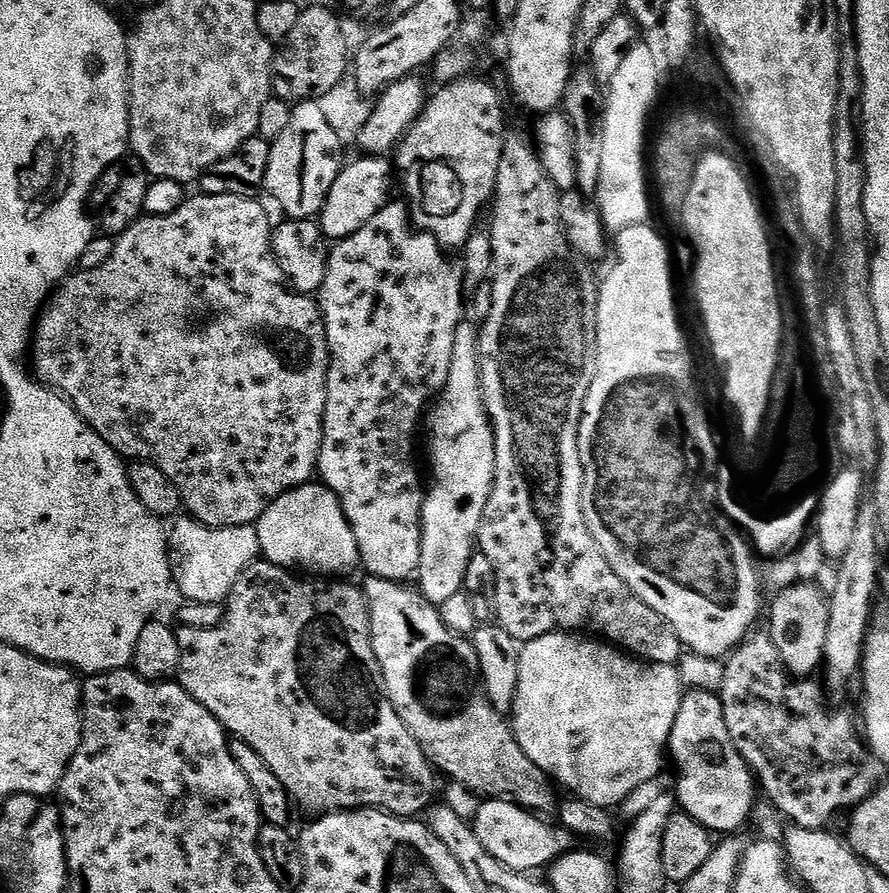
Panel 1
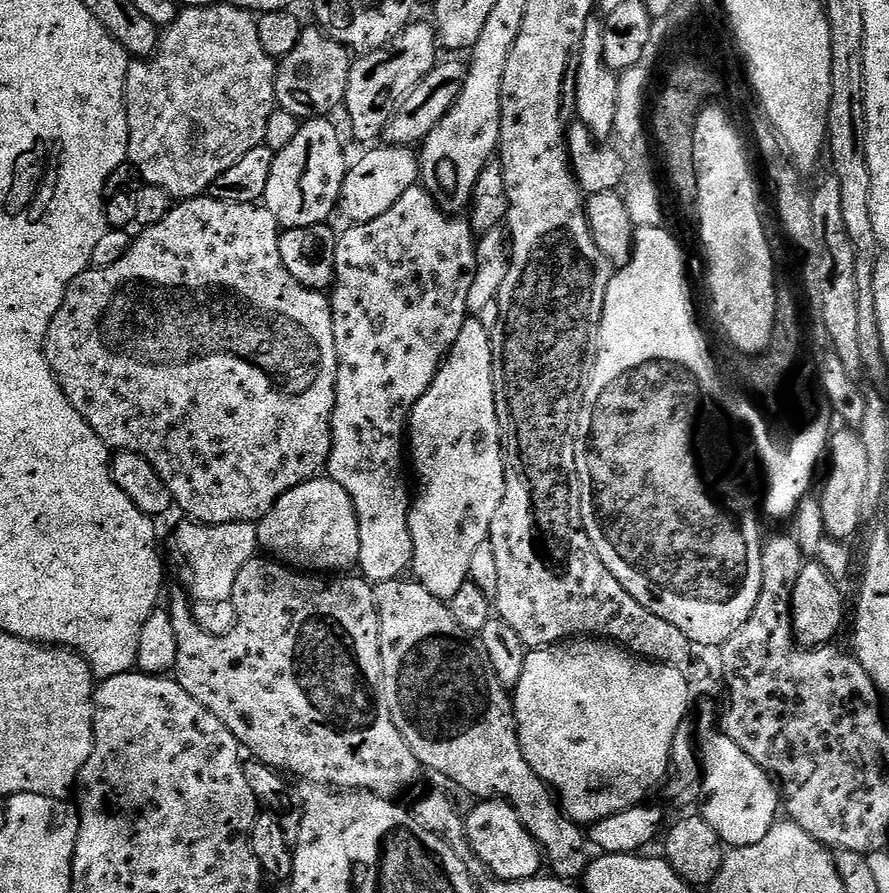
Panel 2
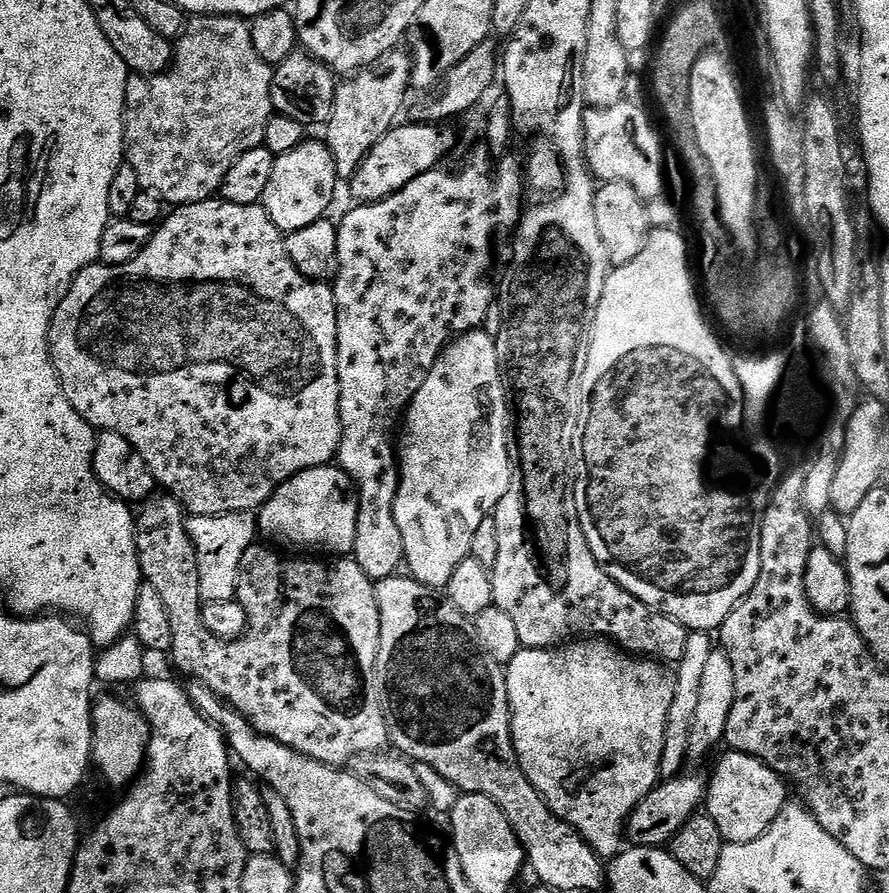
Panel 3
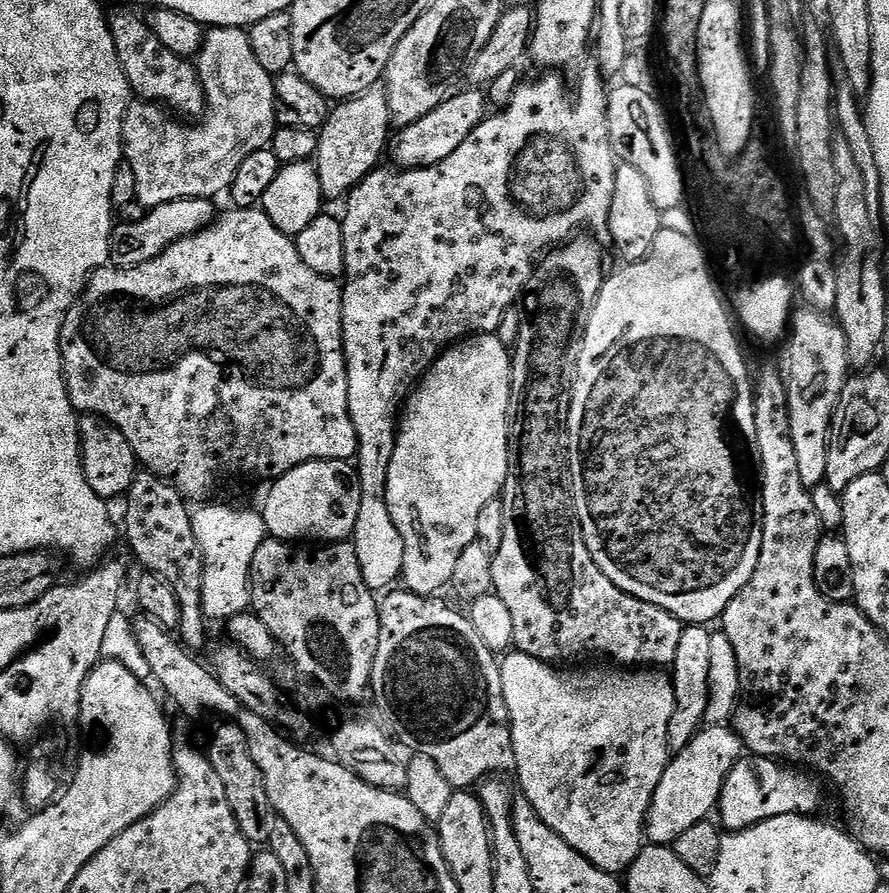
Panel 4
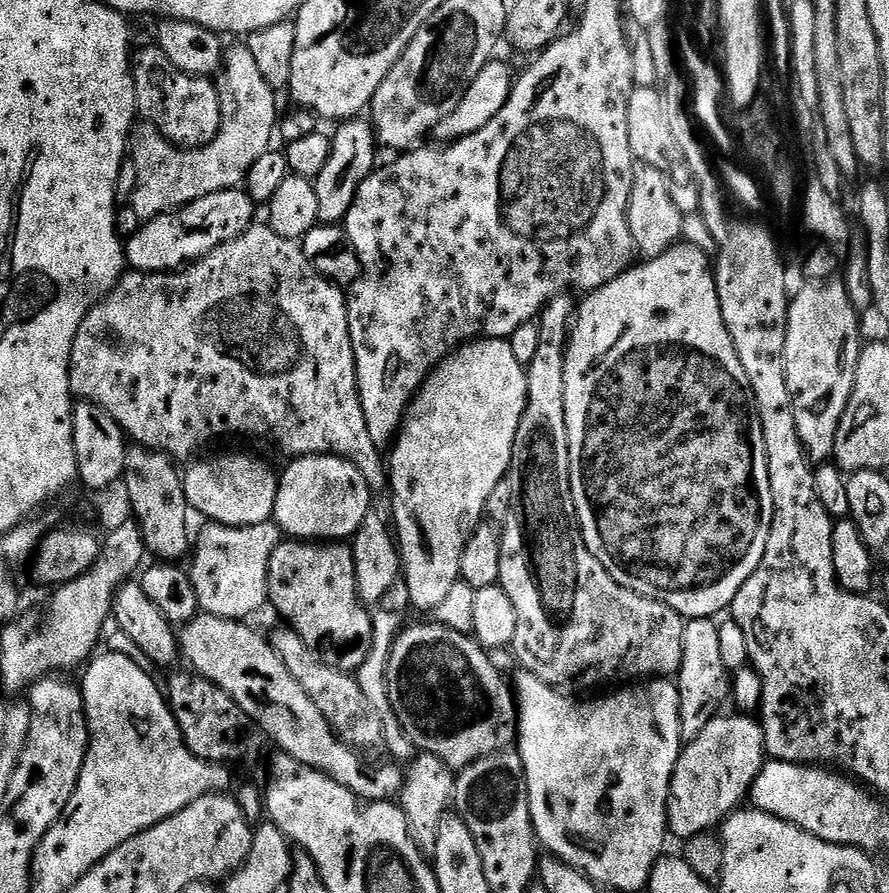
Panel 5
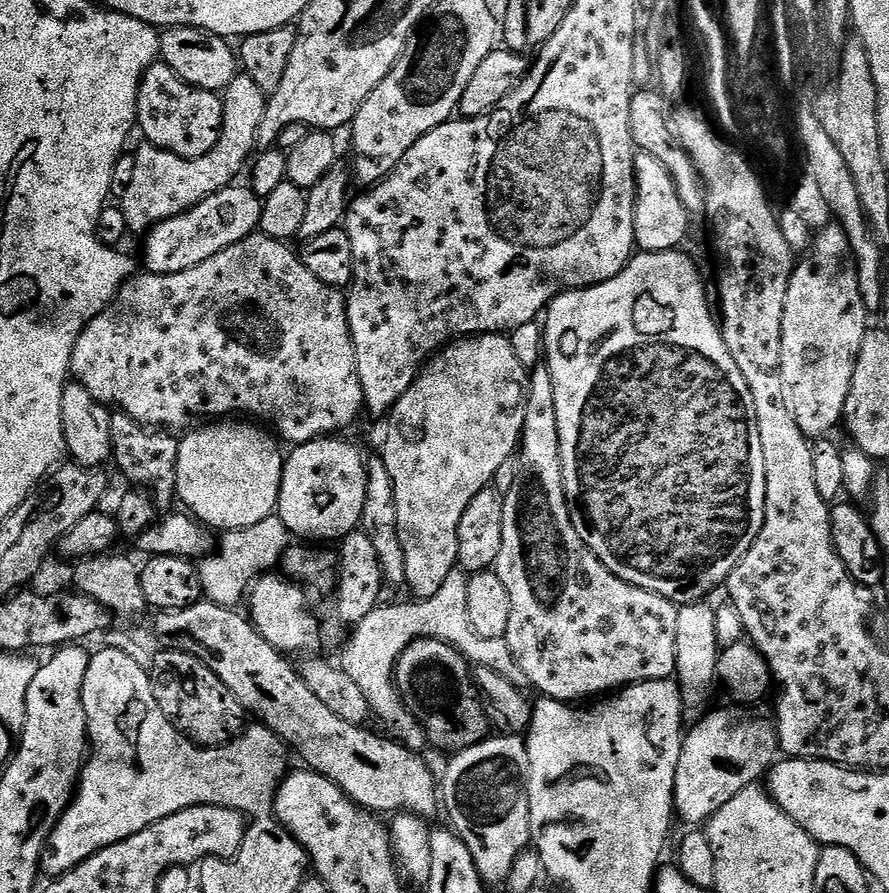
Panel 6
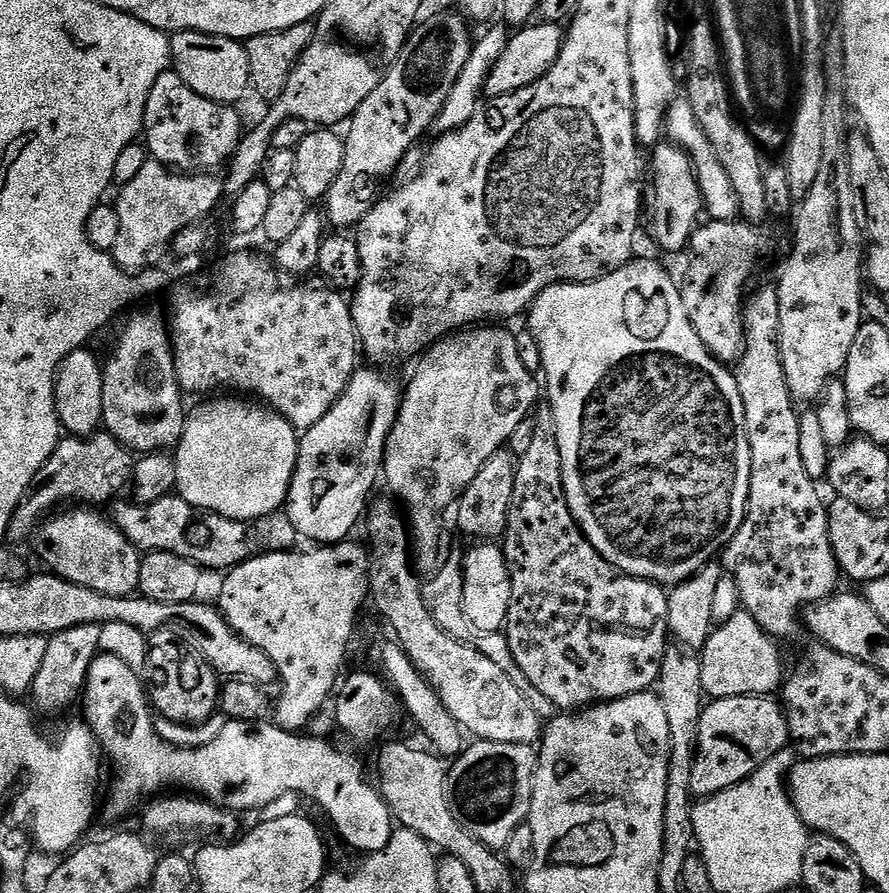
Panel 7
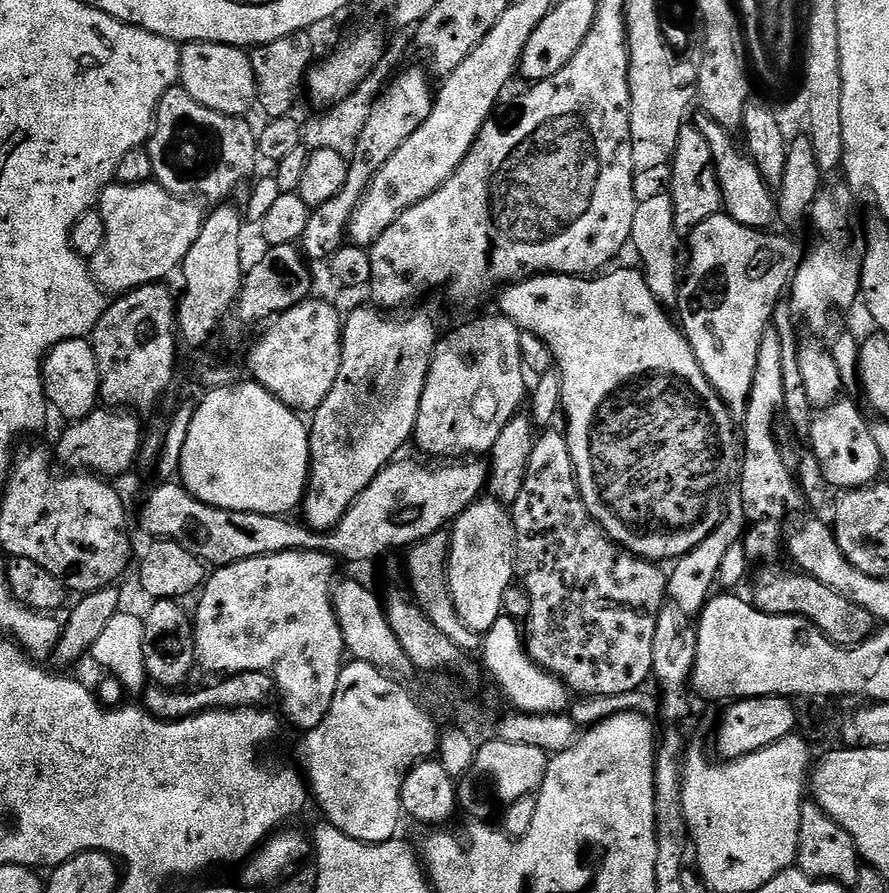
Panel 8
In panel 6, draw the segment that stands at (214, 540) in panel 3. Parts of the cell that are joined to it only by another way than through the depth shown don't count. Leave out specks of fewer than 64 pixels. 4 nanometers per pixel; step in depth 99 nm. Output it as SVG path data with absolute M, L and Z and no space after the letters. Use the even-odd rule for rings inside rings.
M273 514L262 518L262 522L254 522L254 526L225 531L221 536L224 537L218 540L218 547L199 561L200 590L209 604L236 608L239 600L241 603L249 595L257 579L279 565L290 546L290 533L279 515Z

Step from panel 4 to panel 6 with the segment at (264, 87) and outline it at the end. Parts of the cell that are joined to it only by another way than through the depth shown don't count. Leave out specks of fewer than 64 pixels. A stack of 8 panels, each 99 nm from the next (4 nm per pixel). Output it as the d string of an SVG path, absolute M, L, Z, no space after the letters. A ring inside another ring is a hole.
M238 74L222 93L224 102L224 121L214 150L205 156L191 160L173 152L162 150L147 142L134 152L134 182L126 186L126 194L119 201L119 208L126 214L129 233L147 233L153 225L162 220L191 210L196 204L210 198L215 192L222 191L237 183L236 175L249 167L257 151L256 139L258 126L264 121L266 97L254 78Z

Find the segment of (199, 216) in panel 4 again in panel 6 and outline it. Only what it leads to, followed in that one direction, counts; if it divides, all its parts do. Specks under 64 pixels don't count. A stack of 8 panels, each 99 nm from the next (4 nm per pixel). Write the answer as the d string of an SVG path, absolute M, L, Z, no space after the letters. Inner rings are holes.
M235 184L215 192L191 210L162 220L145 235L144 262L151 275L168 275L192 269L200 262L220 253L226 246L253 235L259 227L263 199L249 185Z

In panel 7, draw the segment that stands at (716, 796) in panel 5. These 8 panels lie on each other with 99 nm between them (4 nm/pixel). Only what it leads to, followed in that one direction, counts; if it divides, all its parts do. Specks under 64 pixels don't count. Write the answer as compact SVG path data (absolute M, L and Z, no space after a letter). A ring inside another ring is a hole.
M731 696L703 705L697 754L691 775L693 797L707 798L753 776L774 754L789 747L788 717L779 699Z

